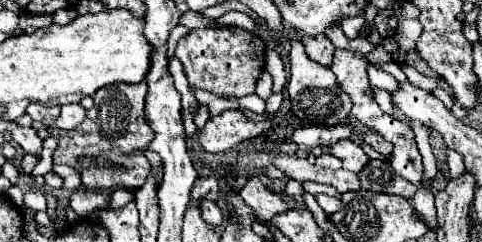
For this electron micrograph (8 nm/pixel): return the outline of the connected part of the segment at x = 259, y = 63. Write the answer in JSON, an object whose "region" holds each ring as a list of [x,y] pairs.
{"region":[[[218,26],[192,29],[176,47],[176,59],[182,63],[190,87],[200,87],[214,95],[244,97],[256,91],[256,81],[264,71],[264,41],[239,27]]]}

